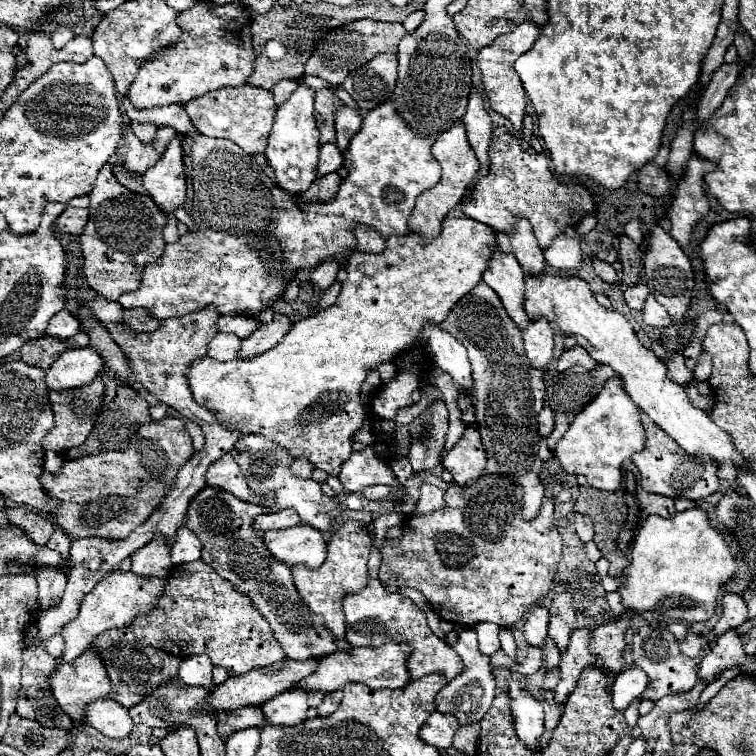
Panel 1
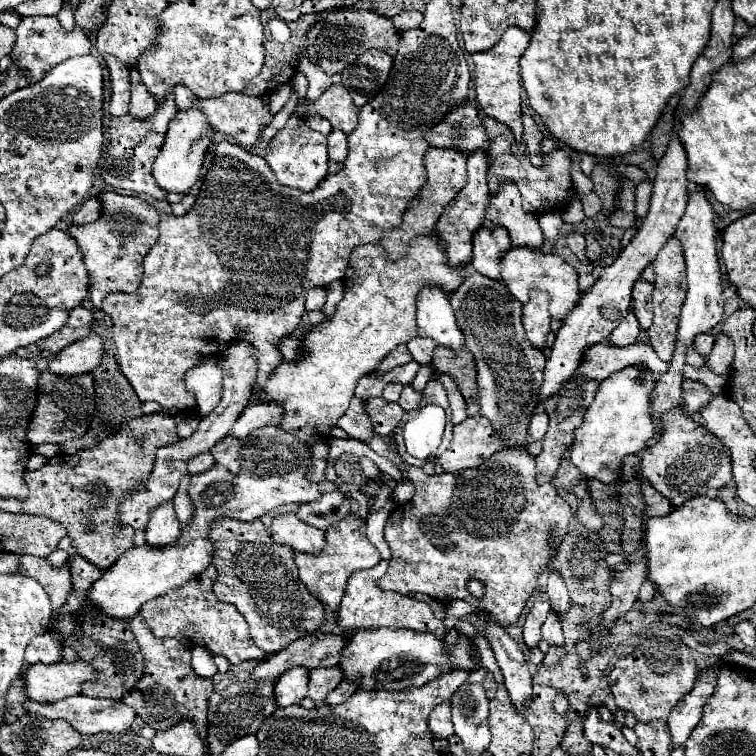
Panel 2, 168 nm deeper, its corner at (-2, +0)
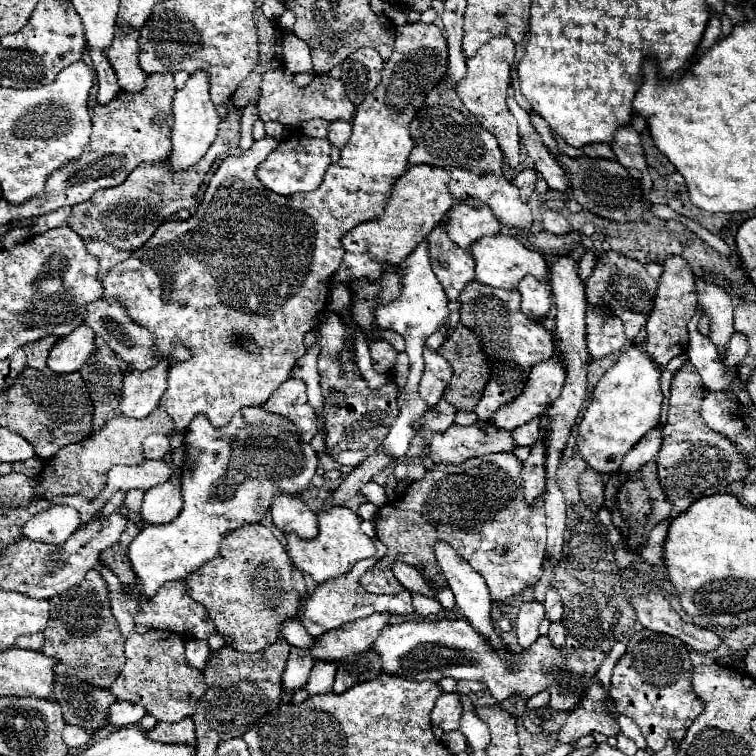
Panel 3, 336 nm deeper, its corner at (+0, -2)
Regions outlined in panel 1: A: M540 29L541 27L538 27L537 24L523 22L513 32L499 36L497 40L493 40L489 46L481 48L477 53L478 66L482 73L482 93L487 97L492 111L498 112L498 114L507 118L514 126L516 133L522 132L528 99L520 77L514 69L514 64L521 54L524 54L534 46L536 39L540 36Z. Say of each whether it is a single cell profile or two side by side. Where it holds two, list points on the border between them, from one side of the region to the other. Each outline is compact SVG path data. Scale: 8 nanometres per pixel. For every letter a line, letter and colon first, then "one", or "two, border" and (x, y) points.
A: one

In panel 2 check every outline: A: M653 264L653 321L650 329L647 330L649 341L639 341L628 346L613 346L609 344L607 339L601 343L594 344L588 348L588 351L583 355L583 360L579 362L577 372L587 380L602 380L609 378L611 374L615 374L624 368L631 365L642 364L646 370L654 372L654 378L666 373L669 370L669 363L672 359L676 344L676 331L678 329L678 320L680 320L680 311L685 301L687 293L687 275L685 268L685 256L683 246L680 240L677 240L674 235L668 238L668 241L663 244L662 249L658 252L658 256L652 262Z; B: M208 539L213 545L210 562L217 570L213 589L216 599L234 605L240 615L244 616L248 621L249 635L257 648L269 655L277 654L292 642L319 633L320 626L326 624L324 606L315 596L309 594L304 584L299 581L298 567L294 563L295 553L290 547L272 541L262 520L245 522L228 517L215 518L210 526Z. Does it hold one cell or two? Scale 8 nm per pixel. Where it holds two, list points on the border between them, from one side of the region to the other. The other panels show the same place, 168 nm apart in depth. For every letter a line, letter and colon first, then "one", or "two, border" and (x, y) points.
A: two, border (649, 342), (655, 352), (668, 363)
B: one

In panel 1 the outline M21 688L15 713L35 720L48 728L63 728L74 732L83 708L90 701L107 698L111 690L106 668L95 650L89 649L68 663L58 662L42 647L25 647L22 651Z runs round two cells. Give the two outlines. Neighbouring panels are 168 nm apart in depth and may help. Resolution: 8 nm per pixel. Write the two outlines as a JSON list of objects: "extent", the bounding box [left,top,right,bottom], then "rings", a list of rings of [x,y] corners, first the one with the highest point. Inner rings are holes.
[{"extent":[15,647,77,732],"rings":[[[25,647],[22,651],[21,688],[19,689],[15,713],[17,716],[29,720],[35,720],[48,728],[63,728],[74,732],[77,722],[72,721],[70,716],[63,712],[58,702],[51,695],[48,687],[47,675],[55,668],[58,659],[51,657],[42,647]]]},{"extent":[47,649,111,722],"rings":[[[92,649],[86,650],[71,662],[58,662],[47,675],[47,683],[59,707],[75,722],[79,721],[86,704],[90,704],[90,701],[93,700],[107,698],[111,690],[111,682],[108,679],[106,668],[103,667],[102,659],[99,659],[98,654]]]}]

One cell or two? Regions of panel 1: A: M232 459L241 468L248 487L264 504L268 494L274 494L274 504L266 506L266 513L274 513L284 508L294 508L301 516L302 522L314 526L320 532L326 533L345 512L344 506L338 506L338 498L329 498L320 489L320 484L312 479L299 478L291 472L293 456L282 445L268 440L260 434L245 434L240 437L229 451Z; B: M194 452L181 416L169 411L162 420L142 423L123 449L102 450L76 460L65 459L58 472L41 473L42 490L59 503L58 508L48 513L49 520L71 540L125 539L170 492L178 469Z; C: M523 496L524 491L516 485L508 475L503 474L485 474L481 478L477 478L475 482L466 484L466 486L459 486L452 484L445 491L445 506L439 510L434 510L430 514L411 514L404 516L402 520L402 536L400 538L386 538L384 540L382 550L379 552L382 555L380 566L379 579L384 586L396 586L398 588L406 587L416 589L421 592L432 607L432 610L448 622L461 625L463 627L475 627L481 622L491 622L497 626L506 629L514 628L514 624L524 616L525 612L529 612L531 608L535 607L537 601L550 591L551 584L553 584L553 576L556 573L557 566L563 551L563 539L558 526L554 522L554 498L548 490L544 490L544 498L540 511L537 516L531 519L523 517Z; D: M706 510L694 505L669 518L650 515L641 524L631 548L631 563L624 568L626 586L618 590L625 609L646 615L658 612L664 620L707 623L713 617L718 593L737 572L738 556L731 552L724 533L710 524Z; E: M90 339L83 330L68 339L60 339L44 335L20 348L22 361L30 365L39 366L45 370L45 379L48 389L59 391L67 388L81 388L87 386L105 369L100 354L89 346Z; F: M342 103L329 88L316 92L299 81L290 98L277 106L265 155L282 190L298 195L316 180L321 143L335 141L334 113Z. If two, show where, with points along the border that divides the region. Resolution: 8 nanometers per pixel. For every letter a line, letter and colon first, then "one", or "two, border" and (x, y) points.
A: one
B: one
C: one
D: one
E: two, border (88, 346), (66, 349), (46, 371)
F: two, border (316, 92), (314, 94), (312, 115), (318, 130), (320, 143)

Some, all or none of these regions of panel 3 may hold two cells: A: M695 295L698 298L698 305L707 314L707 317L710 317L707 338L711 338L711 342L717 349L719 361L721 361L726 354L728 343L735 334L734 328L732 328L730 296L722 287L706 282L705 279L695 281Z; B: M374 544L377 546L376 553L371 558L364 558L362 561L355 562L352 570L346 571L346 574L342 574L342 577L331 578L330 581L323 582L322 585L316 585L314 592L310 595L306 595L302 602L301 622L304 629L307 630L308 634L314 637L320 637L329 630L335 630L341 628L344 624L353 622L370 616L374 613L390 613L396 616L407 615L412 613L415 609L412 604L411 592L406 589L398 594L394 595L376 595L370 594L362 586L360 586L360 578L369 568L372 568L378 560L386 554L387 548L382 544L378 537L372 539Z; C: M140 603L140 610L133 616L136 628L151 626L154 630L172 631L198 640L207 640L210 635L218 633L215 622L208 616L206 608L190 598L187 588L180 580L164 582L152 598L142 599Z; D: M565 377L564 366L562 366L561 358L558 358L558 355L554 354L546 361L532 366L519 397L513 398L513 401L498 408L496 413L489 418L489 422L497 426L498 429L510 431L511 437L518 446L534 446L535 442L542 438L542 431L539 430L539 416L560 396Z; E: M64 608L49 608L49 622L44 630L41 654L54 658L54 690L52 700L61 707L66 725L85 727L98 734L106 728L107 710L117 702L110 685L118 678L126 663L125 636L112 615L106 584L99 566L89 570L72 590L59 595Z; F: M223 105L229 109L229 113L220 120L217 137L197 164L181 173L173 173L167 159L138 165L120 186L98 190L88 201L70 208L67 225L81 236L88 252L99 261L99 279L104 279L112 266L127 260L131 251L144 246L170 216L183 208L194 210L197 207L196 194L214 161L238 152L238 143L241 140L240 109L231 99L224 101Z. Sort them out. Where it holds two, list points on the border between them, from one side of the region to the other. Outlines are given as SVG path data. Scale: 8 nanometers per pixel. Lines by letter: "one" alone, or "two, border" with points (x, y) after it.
A: one
B: one
C: one
D: two, border (538, 418), (533, 417), (510, 431)
E: two, border (55, 674), (74, 675), (93, 685), (109, 689)
F: two, border (85, 241), (102, 239), (118, 249), (130, 251)

